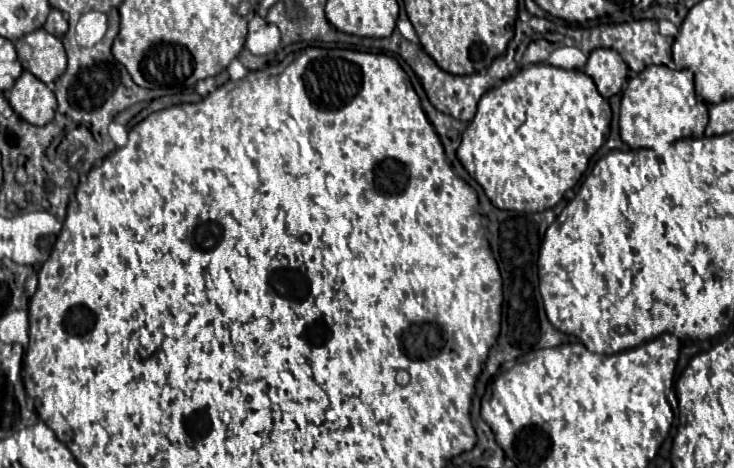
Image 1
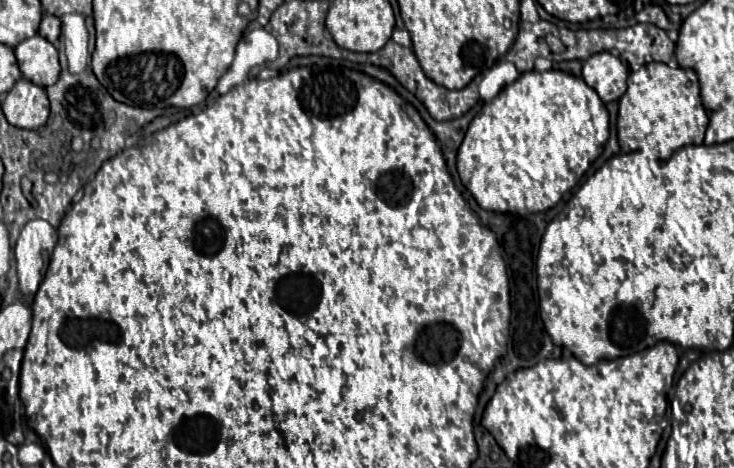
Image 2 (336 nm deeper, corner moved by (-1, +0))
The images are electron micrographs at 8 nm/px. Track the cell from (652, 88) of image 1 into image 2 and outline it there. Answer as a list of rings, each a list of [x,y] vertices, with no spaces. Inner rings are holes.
[[[649,62],[627,78],[627,92],[619,99],[617,136],[621,150],[615,156],[641,152],[649,160],[654,160],[652,154],[659,160],[667,160],[677,148],[701,144],[707,122],[709,118],[699,98],[697,74],[689,68]]]

